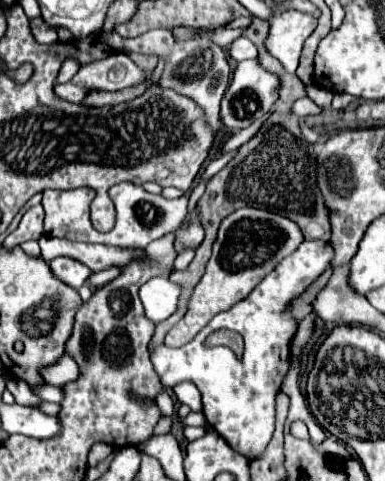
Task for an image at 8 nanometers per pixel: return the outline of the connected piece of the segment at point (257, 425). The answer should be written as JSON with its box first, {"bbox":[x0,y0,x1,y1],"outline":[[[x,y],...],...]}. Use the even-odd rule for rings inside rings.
{"bbox":[152,240,334,458],"outline":[[[304,240],[244,300],[212,318],[208,326],[198,332],[196,340],[182,348],[182,352],[152,354],[152,364],[162,386],[172,388],[182,380],[194,382],[202,392],[208,424],[228,442],[232,450],[246,458],[260,456],[274,432],[274,398],[288,372],[290,340],[296,334],[296,324],[286,312],[286,306],[330,266],[332,256],[334,250],[328,242]],[[220,328],[236,330],[244,338],[242,360],[228,347],[205,347],[206,336]]]}

